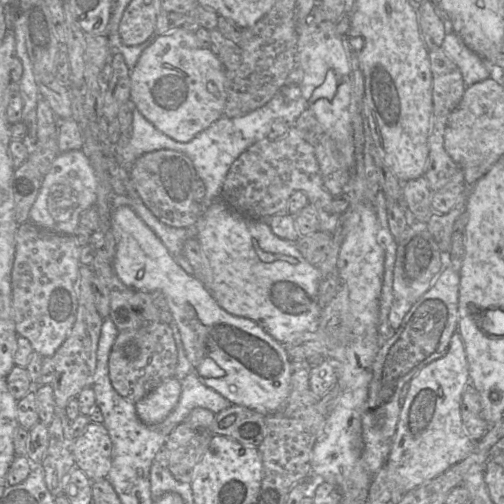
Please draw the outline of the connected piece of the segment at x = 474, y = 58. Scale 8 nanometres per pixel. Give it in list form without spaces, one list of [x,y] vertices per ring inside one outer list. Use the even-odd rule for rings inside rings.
[[[452,31],[446,34],[441,49],[458,66],[466,87],[495,74],[494,69]]]

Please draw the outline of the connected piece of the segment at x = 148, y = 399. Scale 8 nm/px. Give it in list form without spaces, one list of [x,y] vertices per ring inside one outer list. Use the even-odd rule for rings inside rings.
[[[170,377],[135,403],[138,417],[146,424],[163,421],[177,405],[181,394],[181,381]]]

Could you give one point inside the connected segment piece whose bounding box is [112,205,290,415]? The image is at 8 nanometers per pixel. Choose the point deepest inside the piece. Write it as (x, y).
(233, 355)

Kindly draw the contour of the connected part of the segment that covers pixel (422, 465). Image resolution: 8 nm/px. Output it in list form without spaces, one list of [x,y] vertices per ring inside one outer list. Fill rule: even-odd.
[[[456,331],[446,354],[423,367],[410,381],[400,409],[386,467],[388,476],[406,493],[437,477],[474,451],[478,442],[465,433],[460,409],[462,394],[469,382],[465,346]]]

